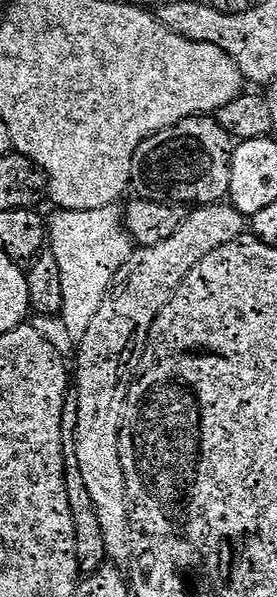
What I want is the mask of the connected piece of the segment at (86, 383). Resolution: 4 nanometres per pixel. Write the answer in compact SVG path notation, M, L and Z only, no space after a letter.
M229 203L200 205L192 208L184 216L181 227L177 227L177 231L169 235L169 239L148 249L139 247L132 252L129 260L121 267L121 271L117 271L97 315L93 315L93 323L89 323L89 331L85 331L85 339L77 342L77 352L73 357L73 391L77 395L77 431L75 432L77 467L81 471L81 479L85 479L89 499L93 499L93 511L97 511L97 520L101 526L101 536L105 543L108 562L116 566L127 567L131 563L131 520L129 519L129 503L127 502L119 440L127 391L140 372L143 351L147 347L147 336L157 315L181 287L181 283L189 275L191 268L201 259L205 259L205 255L217 251L217 247L244 236L244 233L245 219Z

